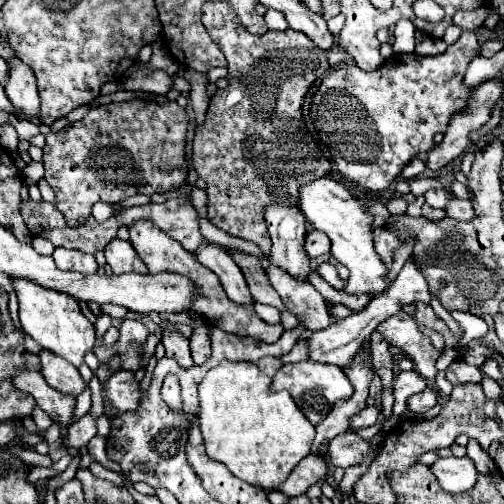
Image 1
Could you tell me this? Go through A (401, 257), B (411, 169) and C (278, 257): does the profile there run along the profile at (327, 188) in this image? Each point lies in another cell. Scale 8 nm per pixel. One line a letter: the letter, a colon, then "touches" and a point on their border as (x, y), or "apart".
A: touches (386, 278)
B: apart
C: touches (302, 213)

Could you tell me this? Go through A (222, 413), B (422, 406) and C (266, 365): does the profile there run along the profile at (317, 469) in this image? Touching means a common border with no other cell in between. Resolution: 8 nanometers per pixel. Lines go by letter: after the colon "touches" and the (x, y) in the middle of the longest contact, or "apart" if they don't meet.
A: touches (293, 469)
B: apart
C: apart

